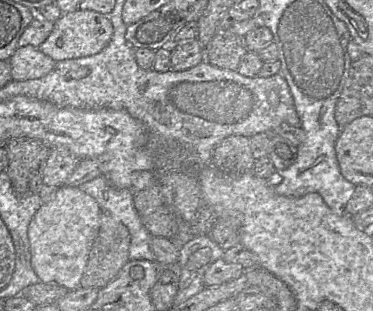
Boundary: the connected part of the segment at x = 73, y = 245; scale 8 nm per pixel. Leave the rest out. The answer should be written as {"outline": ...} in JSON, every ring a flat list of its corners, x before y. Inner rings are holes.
{"outline":[[58,187,50,201,43,203,28,226,31,266,40,281,57,284,68,291,80,287,89,253,96,239,101,208,97,201,78,187]]}

